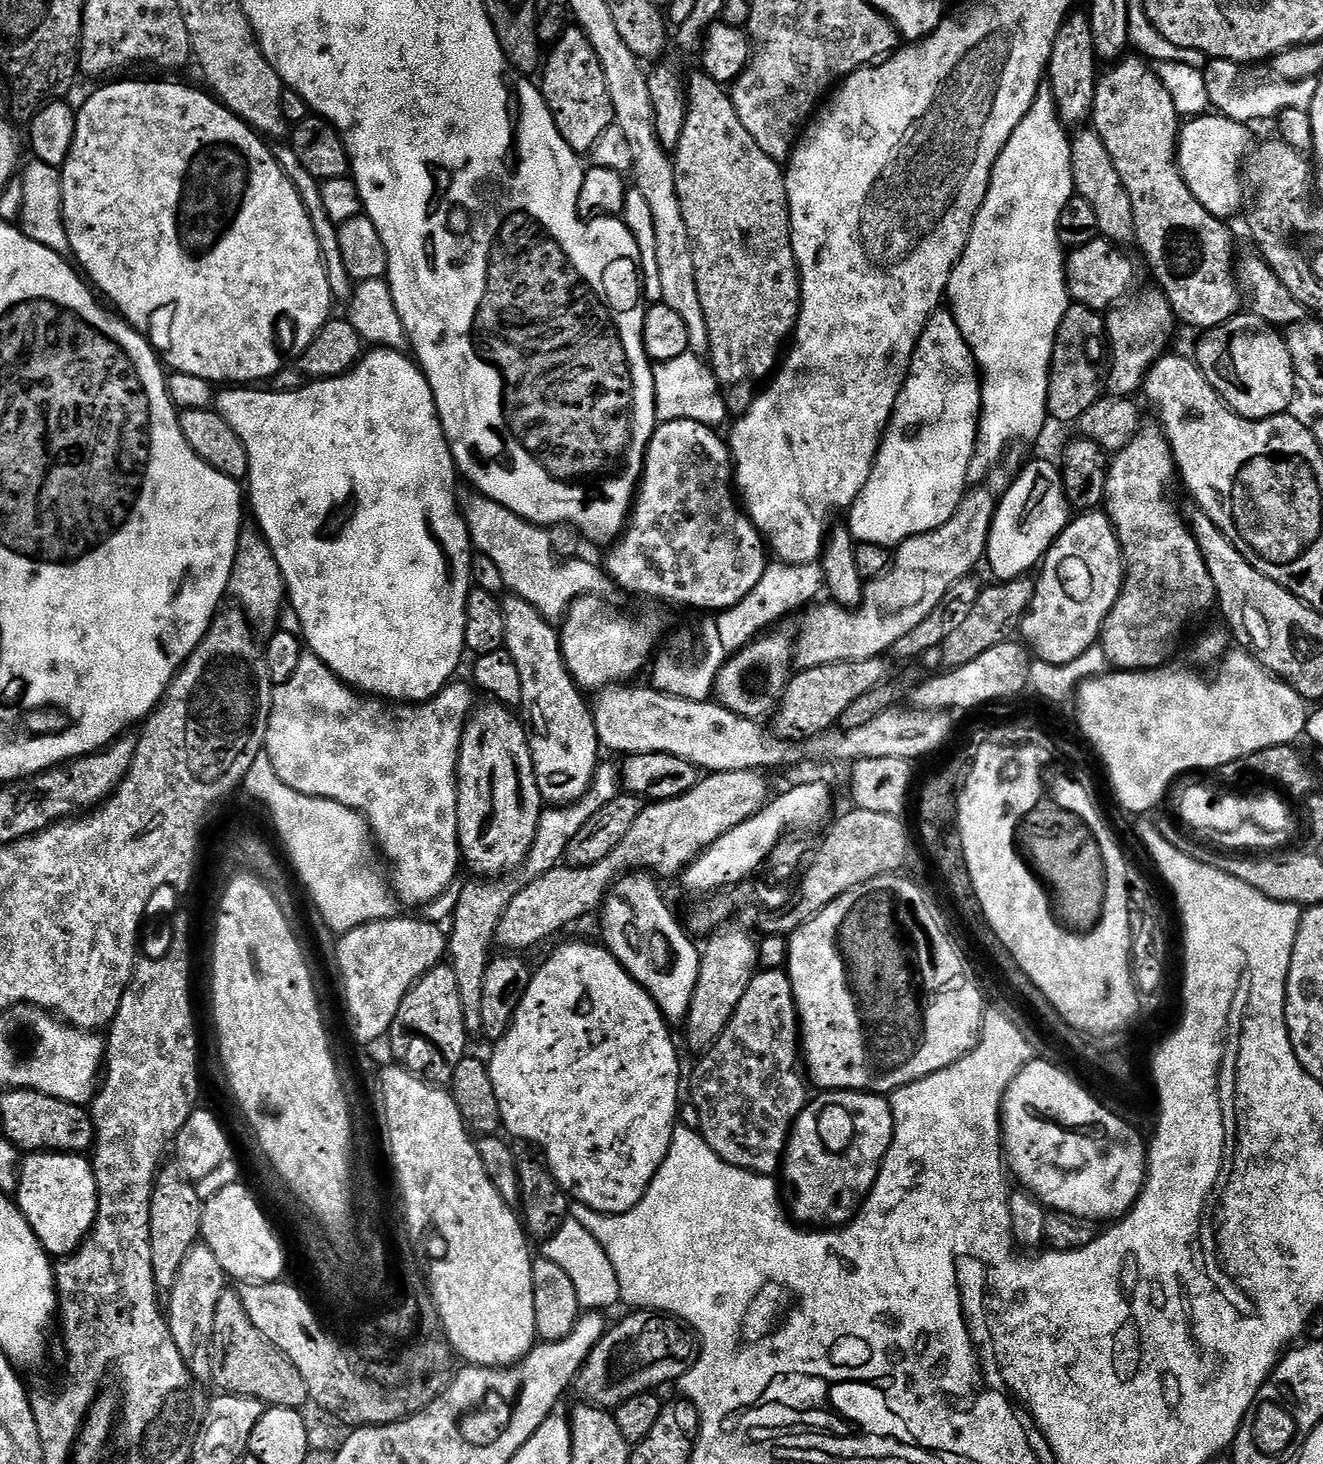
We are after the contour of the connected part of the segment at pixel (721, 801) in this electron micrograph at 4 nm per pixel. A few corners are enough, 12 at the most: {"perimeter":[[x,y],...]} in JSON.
{"perimeter":[[760,770],[649,803],[588,868],[557,866],[497,926],[523,953],[595,913],[625,870],[679,877],[770,800]]}

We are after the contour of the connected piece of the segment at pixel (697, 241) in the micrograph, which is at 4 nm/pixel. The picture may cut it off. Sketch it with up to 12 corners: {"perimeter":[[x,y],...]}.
{"perimeter":[[687,77],[674,149],[710,367],[773,375],[800,316],[784,172]]}

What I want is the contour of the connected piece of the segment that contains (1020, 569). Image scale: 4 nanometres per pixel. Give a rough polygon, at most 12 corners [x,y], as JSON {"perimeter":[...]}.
{"perimeter":[[1053,461],[999,497],[986,564],[1027,577],[1072,518]]}

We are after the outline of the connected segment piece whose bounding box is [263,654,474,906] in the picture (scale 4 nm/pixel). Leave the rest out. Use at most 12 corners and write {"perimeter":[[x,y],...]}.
{"perimeter":[[318,657],[272,694],[278,778],[367,820],[401,905],[462,866],[474,702],[348,687]]}

